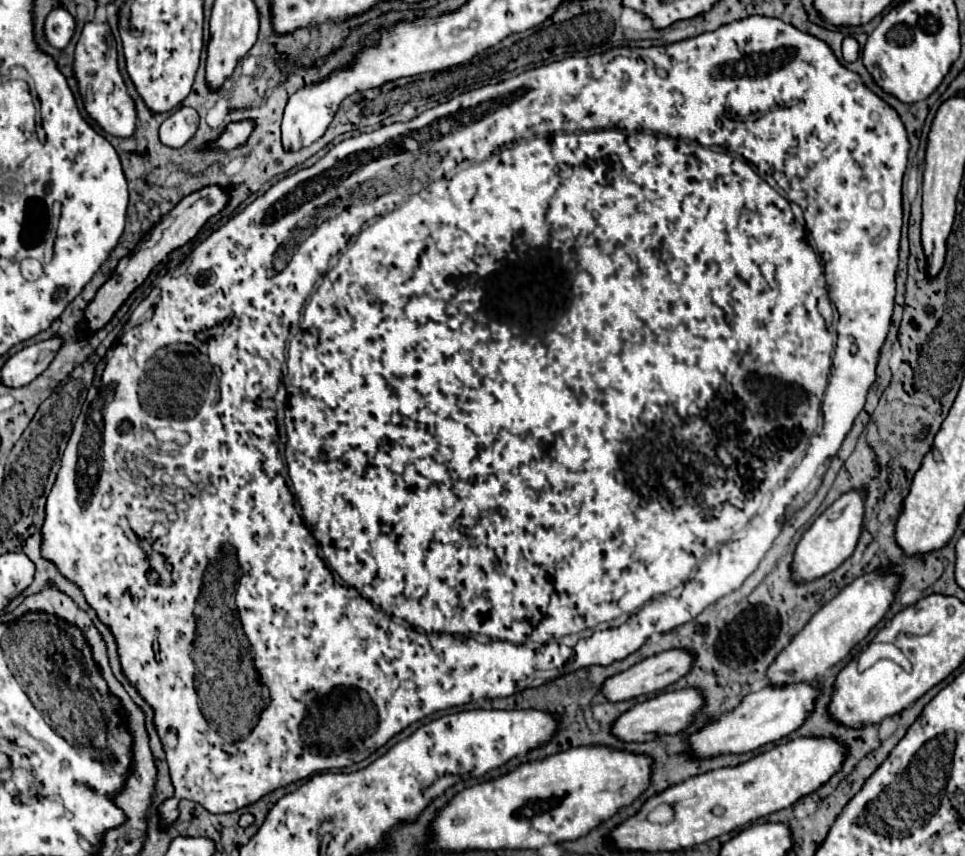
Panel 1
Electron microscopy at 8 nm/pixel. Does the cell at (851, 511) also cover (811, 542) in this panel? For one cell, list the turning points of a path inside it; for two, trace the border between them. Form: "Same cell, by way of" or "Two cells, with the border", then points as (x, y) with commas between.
Same cell, by way of (848, 515)

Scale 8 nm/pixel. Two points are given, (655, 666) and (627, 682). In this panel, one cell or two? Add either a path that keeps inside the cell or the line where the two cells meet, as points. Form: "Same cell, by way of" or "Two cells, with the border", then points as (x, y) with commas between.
Same cell, by way of (641, 676)

